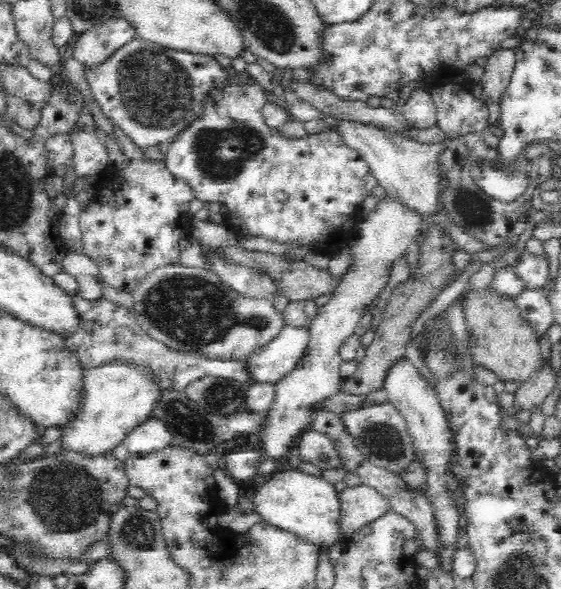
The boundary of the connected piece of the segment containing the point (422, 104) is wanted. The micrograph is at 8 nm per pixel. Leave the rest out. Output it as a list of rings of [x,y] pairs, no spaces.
[[[413,91],[402,108],[413,129],[425,130],[437,124],[436,106],[428,91]]]

